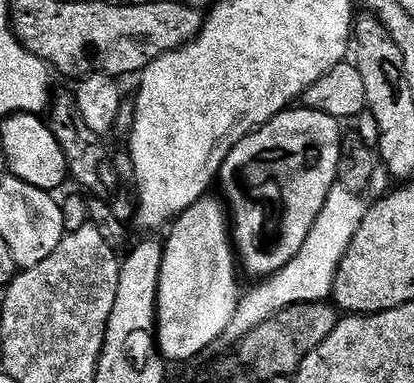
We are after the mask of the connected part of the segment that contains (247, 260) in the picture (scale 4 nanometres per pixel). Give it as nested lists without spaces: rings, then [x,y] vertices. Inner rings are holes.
[[[292,107],[284,109],[282,113],[278,113],[273,120],[265,123],[259,129],[254,129],[245,139],[241,139],[241,143],[237,143],[237,147],[233,147],[233,151],[229,151],[229,155],[219,172],[217,185],[218,188],[223,188],[221,197],[229,210],[229,224],[233,244],[237,250],[237,261],[246,276],[248,273],[249,276],[255,277],[254,279],[271,277],[281,267],[287,265],[289,259],[293,259],[293,255],[297,255],[297,251],[301,251],[301,247],[305,247],[305,239],[309,239],[309,231],[313,231],[313,223],[317,223],[317,215],[321,215],[321,211],[327,202],[329,191],[337,183],[338,160],[341,159],[342,145],[345,138],[345,133],[339,130],[339,125],[341,125],[340,118],[330,117],[321,111],[313,111],[306,107]]]

